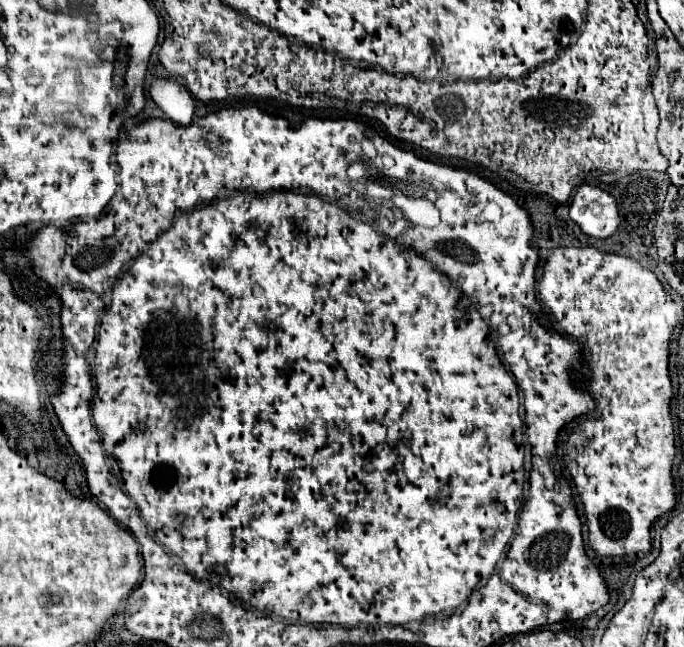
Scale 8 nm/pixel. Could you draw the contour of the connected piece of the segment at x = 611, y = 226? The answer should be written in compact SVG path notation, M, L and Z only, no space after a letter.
M583 184L576 190L571 202L571 218L587 236L593 238L613 236L621 222L615 198L609 192L589 184Z

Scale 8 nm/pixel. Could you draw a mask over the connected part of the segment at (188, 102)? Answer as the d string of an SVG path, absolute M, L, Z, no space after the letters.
M157 78L151 82L149 88L151 98L155 104L177 124L187 126L193 122L193 112L195 112L195 102L187 88L179 84L173 78Z

